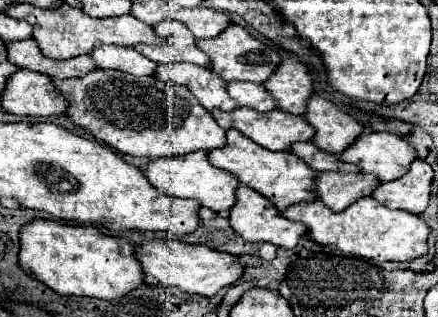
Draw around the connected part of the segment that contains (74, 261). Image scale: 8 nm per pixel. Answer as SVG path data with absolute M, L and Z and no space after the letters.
M32 219L18 235L20 267L58 295L114 299L144 283L142 267L134 257L134 245L122 237L102 235L92 225L64 225L48 219Z

